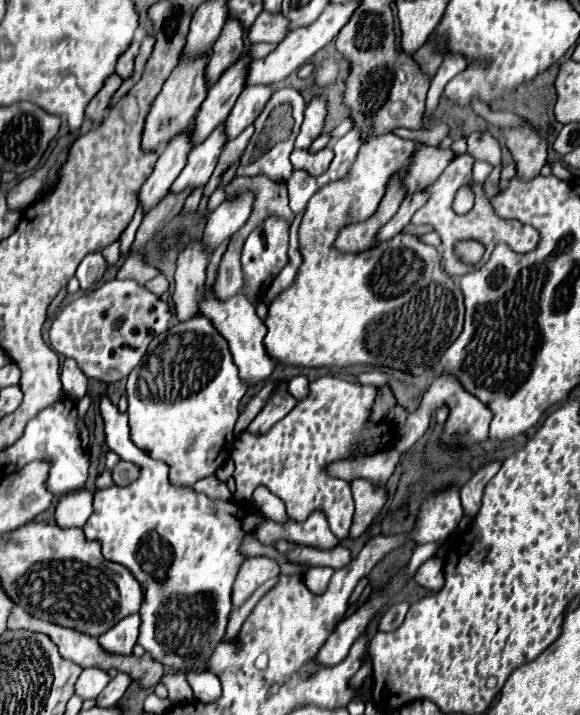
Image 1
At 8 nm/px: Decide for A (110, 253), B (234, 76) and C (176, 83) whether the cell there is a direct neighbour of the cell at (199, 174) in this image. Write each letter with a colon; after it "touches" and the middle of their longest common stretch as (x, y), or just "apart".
A: apart
B: touches (207, 136)
C: apart

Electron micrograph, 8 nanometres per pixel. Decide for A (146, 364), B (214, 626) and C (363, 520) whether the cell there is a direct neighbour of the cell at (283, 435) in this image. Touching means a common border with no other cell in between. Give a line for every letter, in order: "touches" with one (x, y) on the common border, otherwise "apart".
A: touches (233, 446)
B: touches (326, 518)
C: touches (352, 493)

